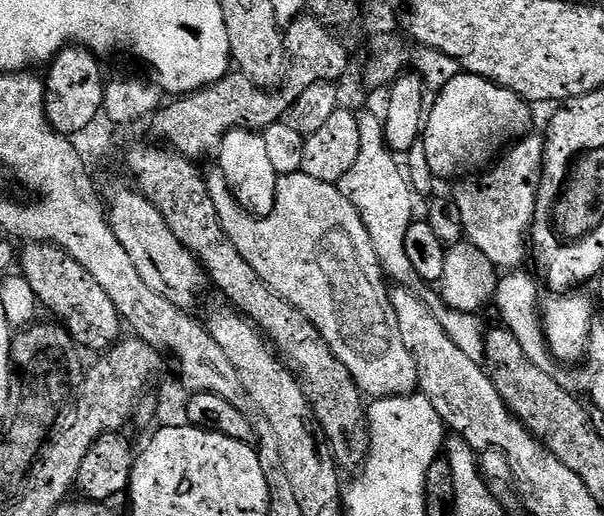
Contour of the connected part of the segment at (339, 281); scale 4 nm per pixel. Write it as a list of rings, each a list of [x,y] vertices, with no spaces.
[[[213,168],[207,174],[207,181],[221,227],[231,244],[235,244],[239,256],[255,268],[258,276],[280,298],[299,308],[299,312],[319,328],[333,355],[350,370],[361,393],[373,400],[414,393],[418,389],[416,364],[411,352],[407,352],[407,344],[403,344],[390,283],[359,212],[344,192],[334,183],[314,180],[300,172],[282,173],[277,179],[275,208],[264,216],[254,216],[233,199],[220,169]]]

